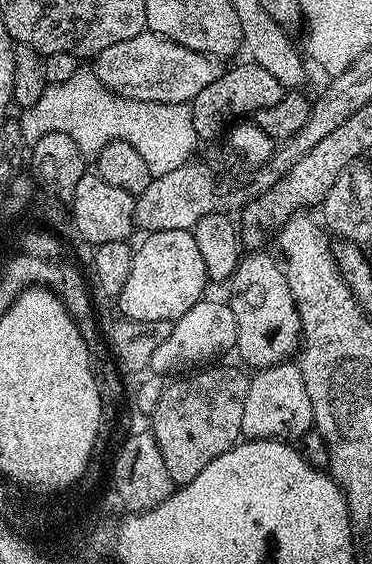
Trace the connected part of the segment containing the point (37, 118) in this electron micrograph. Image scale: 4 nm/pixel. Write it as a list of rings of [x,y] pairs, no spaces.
[[[81,69],[67,81],[49,83],[32,107],[19,112],[18,122],[25,144],[31,145],[46,133],[66,133],[86,157],[94,157],[110,141],[126,141],[138,149],[152,176],[170,173],[186,165],[198,146],[192,108],[178,103],[134,101],[122,97],[98,81],[95,70]]]

